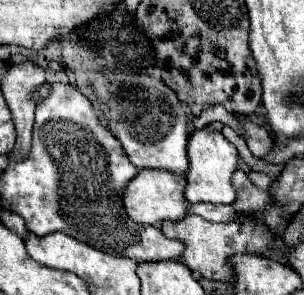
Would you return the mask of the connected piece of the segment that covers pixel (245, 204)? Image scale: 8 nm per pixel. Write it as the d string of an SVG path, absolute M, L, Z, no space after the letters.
M243 170L233 172L231 184L237 190L237 198L233 202L233 208L237 212L251 214L251 212L263 210L267 204L271 204L271 196L259 188L255 188Z

